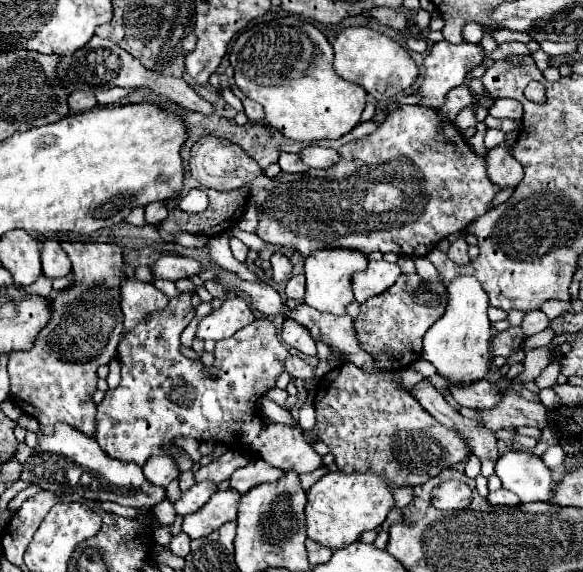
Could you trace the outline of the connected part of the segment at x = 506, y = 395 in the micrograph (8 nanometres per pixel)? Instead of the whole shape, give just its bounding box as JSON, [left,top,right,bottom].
[477,387,549,431]

